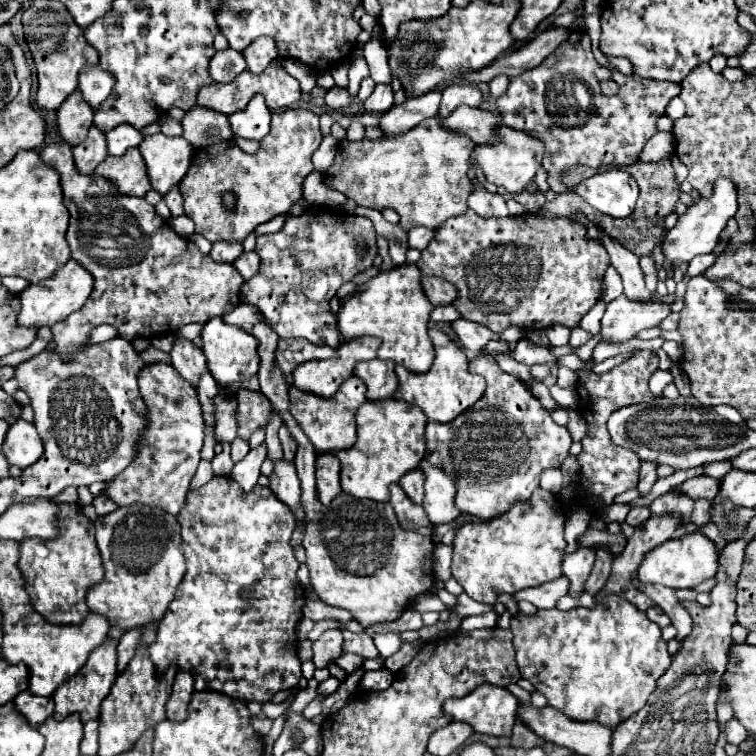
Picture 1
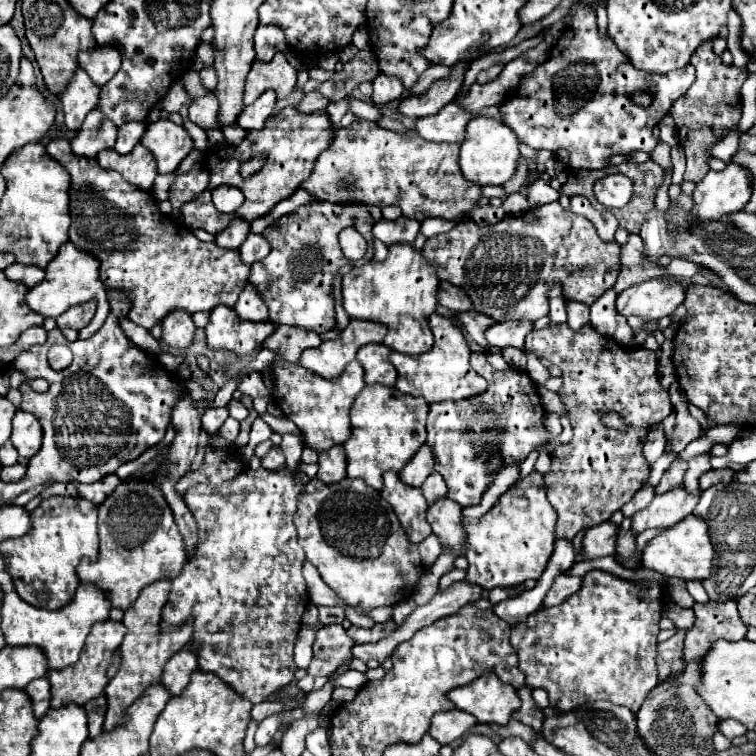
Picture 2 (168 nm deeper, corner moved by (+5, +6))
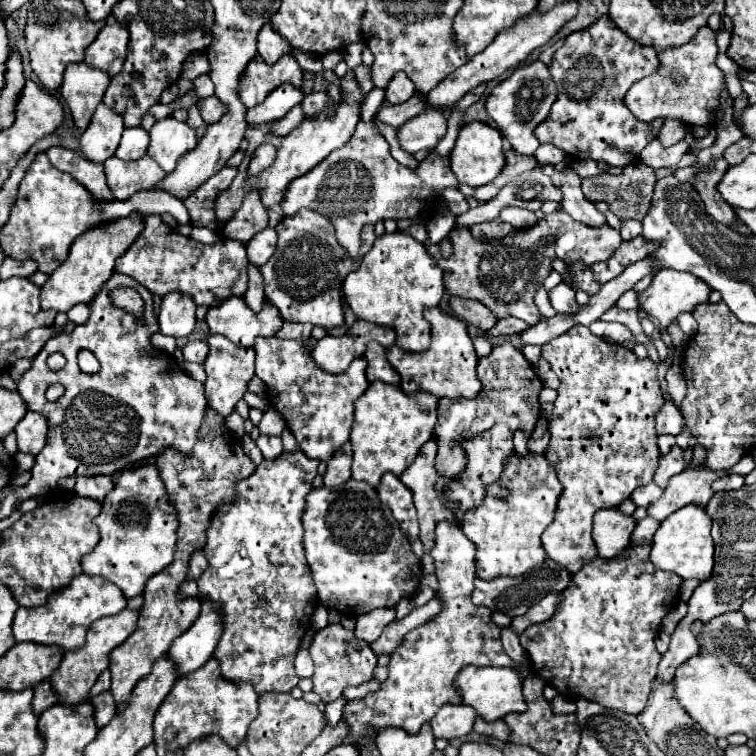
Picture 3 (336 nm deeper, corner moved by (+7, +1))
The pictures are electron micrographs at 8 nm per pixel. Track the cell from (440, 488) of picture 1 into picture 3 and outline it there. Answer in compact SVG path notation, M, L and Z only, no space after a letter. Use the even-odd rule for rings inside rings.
M440 521L436 525L436 541L434 541L434 547L430 551L432 559L434 559L434 565L436 565L436 577L438 577L438 591L436 591L436 597L442 599L444 607L440 611L440 615L436 615L436 619L428 621L426 625L418 627L416 631L410 631L402 645L392 653L390 657L390 663L388 663L388 679L380 685L380 689L376 693L370 693L366 695L364 699L354 699L354 701L348 701L346 707L344 707L344 713L342 713L342 719L346 721L346 725L350 727L350 733L348 737L342 739L344 745L354 745L354 747L360 747L360 739L366 739L370 741L372 739L372 733L366 731L366 727L370 725L372 731L374 731L374 737L386 729L386 727L398 727L398 729L404 729L408 733L418 733L420 727L424 723L428 723L442 705L460 705L460 695L456 695L456 689L454 689L454 679L456 675L466 667L466 665L492 665L492 667L510 667L510 669L516 669L520 673L520 679L524 681L530 671L528 667L524 667L524 663L518 663L514 659L510 659L502 647L502 641L500 641L500 627L490 619L492 611L488 607L478 607L472 603L470 595L472 595L472 587L474 587L474 547L472 547L472 541L468 541L464 535L462 535L462 529L456 525L456 523L450 523L450 521Z

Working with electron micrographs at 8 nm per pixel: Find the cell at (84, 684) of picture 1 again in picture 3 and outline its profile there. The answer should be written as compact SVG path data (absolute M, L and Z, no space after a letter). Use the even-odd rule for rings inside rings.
M124 609L118 615L112 617L104 617L98 619L96 623L92 623L92 627L88 629L88 639L86 645L80 651L72 651L72 655L64 655L60 667L52 673L50 683L54 693L58 695L58 703L60 705L76 705L76 703L84 703L90 697L90 689L96 683L98 675L108 669L110 663L110 651L114 647L118 647L120 643L124 643L128 639L128 635L134 631L136 627L136 619L138 619L138 611L130 611Z

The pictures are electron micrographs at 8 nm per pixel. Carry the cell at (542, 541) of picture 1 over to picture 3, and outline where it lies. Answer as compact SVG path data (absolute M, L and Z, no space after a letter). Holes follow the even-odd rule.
M530 453L526 459L512 457L504 475L488 487L484 503L466 513L460 523L464 535L476 545L476 577L484 581L520 577L544 563L546 555L540 547L540 535L554 519L560 491L560 481L542 455Z

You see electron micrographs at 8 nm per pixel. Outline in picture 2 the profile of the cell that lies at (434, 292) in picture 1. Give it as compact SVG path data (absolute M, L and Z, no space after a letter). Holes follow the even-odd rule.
M440 282L438 290L438 304L454 310L454 312L468 312L472 310L472 302L466 294L466 290L460 290L458 286L452 286L450 282Z

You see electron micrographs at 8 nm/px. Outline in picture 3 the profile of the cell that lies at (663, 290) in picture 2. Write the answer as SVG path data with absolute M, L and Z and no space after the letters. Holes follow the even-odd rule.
M658 271L654 275L654 281L652 285L638 293L638 309L646 311L648 317L652 321L656 321L660 325L661 339L666 345L673 348L674 354L677 353L677 348L673 345L670 336L667 333L666 327L684 311L692 311L698 303L706 303L708 301L708 295L710 295L710 287L706 283L700 283L700 279L688 275L688 273L680 273L680 271Z

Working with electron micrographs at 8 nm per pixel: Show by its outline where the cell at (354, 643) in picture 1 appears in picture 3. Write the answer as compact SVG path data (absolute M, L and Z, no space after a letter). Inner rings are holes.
M376 609L376 611L370 611L366 615L360 615L356 619L356 629L354 629L354 635L356 639L364 641L364 643L372 643L380 637L382 629L396 619L396 609Z

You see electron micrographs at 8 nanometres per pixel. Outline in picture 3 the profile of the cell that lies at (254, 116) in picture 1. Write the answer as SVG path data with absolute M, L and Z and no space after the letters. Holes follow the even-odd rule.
M284 83L284 85L276 87L260 105L248 109L246 121L248 121L248 125L272 123L272 121L280 119L284 113L288 113L302 99L304 99L304 95L300 89L294 89L292 85Z

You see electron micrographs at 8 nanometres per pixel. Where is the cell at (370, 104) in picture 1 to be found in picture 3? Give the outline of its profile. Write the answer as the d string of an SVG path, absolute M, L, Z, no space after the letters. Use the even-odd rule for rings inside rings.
M396 73L390 81L390 85L386 87L386 103L390 105L398 105L410 99L410 95L416 91L414 83L404 75L404 73Z

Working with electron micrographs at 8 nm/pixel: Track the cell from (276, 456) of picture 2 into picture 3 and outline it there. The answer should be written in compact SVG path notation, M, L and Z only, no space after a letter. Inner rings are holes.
M260 435L256 445L260 447L266 461L272 461L282 453L282 439L280 437L264 437L264 435Z

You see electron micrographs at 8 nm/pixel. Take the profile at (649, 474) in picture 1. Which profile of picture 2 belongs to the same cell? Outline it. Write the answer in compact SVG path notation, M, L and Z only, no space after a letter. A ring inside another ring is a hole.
M654 426L648 432L648 442L644 446L644 454L646 454L648 464L654 464L664 454L664 448L666 448L666 434L664 434L662 426Z

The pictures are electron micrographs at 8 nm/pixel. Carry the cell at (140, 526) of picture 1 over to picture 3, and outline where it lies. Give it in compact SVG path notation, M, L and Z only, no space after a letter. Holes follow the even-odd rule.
M156 465L124 469L116 477L116 485L108 499L104 499L96 525L100 529L100 543L92 553L82 557L82 571L116 583L126 599L142 595L146 581L172 563L178 519L174 507L168 503Z

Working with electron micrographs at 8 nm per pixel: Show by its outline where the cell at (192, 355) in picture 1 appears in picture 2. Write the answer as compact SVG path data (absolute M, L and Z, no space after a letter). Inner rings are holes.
M172 310L162 320L162 340L172 348L188 348L194 338L194 322L192 316L184 310Z

